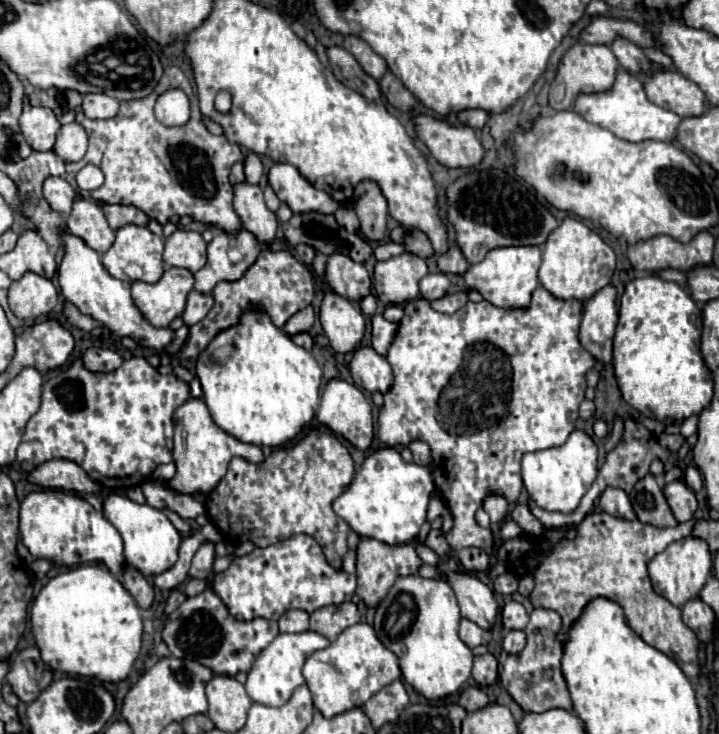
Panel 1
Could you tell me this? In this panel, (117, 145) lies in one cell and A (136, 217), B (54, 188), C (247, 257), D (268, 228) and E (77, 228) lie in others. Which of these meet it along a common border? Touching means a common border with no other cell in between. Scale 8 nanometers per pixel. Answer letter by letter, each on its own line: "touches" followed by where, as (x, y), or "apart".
A: touches (128, 204)
B: touches (71, 185)
C: touches (228, 231)
D: touches (233, 209)
E: touches (93, 199)

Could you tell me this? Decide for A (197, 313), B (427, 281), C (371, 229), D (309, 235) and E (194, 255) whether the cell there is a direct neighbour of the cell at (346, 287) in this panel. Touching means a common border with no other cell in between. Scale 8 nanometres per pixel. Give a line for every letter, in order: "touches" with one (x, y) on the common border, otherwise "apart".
A: apart
B: apart
C: apart
D: touches (346, 255)
E: apart

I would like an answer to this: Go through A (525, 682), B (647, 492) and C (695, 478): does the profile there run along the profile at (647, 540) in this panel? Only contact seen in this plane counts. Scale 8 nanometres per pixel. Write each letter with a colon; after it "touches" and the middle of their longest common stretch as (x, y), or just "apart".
A: touches (558, 615)
B: touches (656, 526)
C: apart

